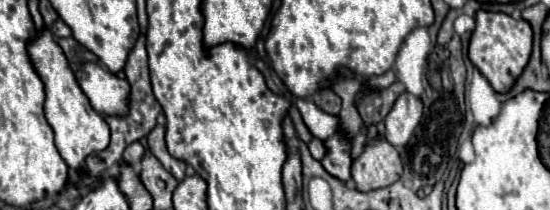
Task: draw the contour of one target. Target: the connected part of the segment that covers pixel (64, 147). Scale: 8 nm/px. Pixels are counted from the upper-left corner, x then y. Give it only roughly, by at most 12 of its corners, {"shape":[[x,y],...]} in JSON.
{"shape":[[37,31],[29,57],[45,87],[45,117],[71,169],[109,145],[55,37]]}

